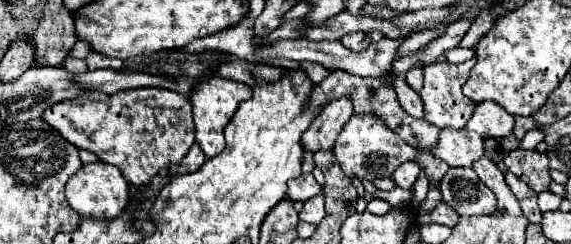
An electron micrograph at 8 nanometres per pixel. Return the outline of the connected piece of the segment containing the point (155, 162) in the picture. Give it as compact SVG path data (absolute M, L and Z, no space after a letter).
M162 87L128 89L114 95L86 91L78 99L48 107L42 119L78 149L88 149L100 161L116 165L134 187L144 187L162 167L180 163L194 145L190 99Z

